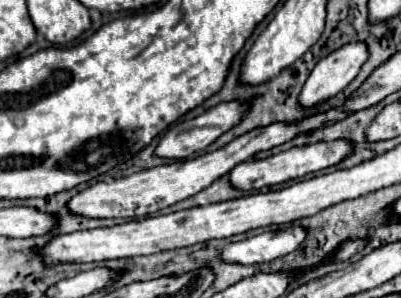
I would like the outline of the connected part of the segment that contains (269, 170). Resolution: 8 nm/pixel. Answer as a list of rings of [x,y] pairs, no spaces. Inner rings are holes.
[[[342,138],[332,140],[332,142],[316,142],[316,144],[308,144],[308,146],[300,146],[300,148],[290,148],[286,152],[268,156],[264,160],[248,160],[244,164],[238,164],[230,172],[230,182],[234,188],[240,188],[240,190],[260,190],[262,186],[274,186],[274,184],[282,184],[288,180],[298,180],[298,178],[304,178],[306,174],[336,166],[344,158],[348,158],[352,152],[354,152],[354,142],[342,140]]]

